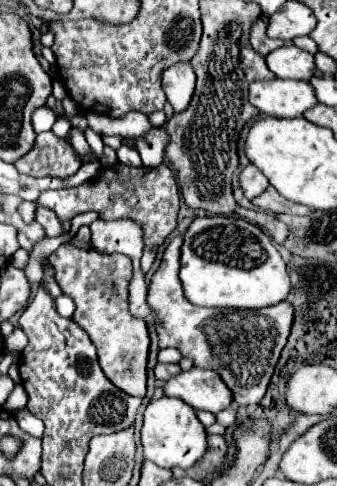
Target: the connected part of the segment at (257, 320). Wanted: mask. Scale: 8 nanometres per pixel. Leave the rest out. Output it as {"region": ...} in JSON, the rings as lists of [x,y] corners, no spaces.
{"region":[[[175,237],[161,257],[161,263],[151,277],[147,303],[159,319],[157,337],[159,347],[175,347],[183,357],[191,357],[195,365],[213,369],[227,383],[233,393],[233,401],[239,407],[257,405],[269,385],[281,349],[289,337],[293,323],[293,307],[289,303],[277,303],[259,311],[231,311],[231,309],[207,309],[187,303],[179,283],[179,247],[181,237]]]}

